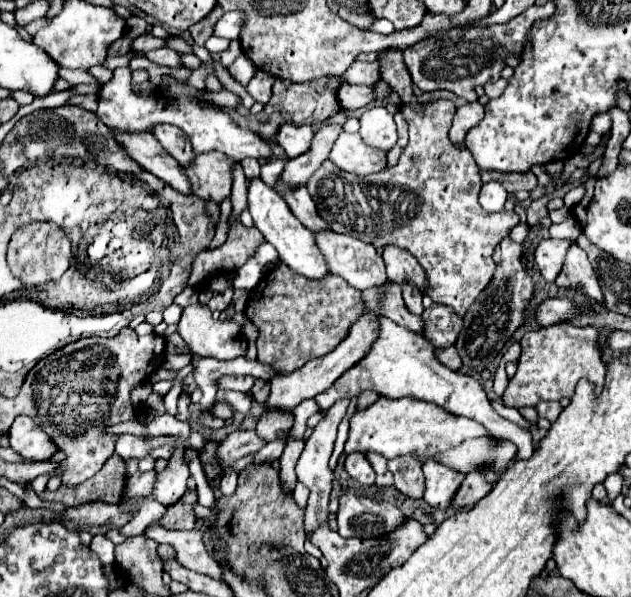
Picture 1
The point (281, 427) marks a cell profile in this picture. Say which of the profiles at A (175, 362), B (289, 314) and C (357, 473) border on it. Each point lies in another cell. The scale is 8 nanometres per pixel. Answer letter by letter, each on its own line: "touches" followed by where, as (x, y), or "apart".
A: apart
B: apart
C: apart

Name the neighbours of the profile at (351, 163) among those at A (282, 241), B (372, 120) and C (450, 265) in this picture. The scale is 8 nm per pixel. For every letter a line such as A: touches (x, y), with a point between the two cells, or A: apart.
A: apart
B: touches (370, 145)
C: touches (353, 173)

